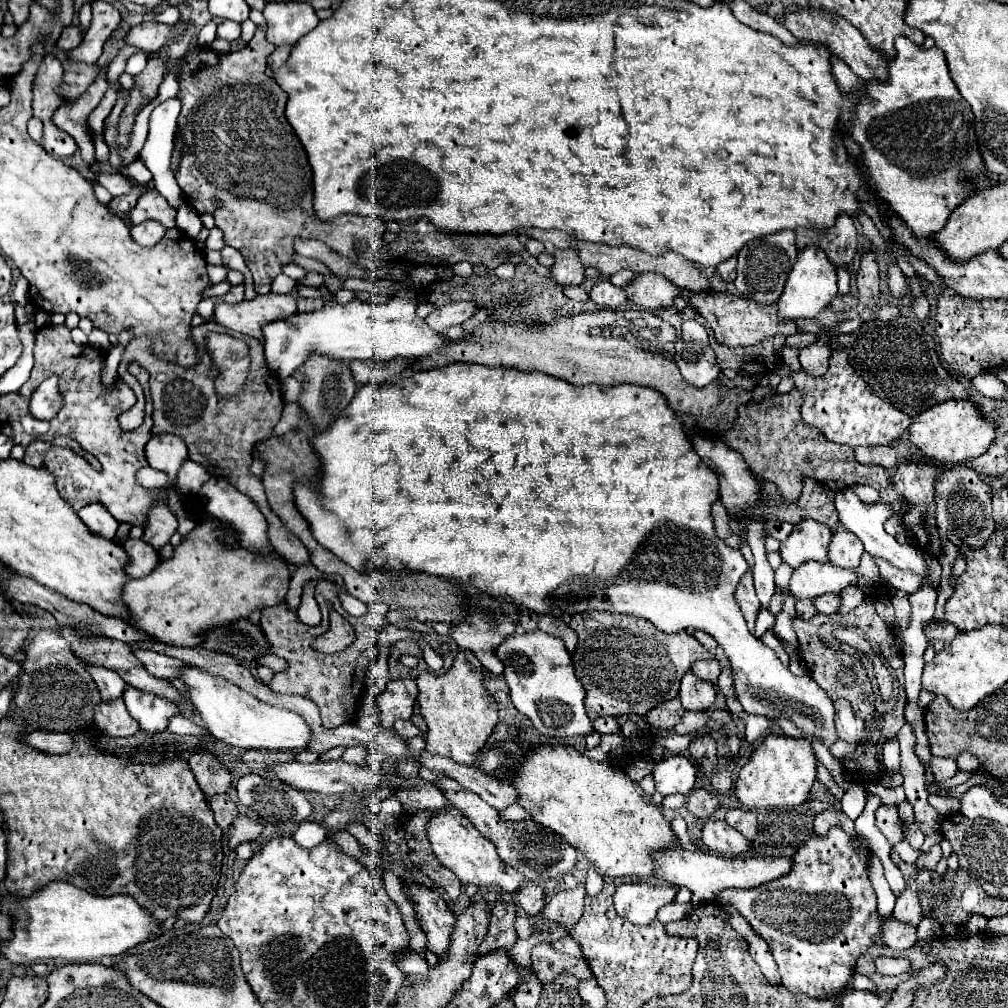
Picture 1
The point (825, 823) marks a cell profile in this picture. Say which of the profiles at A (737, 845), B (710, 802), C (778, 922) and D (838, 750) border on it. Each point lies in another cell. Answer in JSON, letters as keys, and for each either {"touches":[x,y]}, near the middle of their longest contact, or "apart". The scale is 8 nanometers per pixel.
{"A":"apart","B":"apart","C":{"touches":[841,829]},"D":"apart"}

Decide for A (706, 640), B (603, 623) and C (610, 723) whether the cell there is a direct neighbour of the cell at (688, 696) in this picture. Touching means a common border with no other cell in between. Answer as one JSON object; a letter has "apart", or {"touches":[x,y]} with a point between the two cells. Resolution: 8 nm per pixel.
{"A":"apart","B":{"touches":[680,682]},"C":"apart"}

